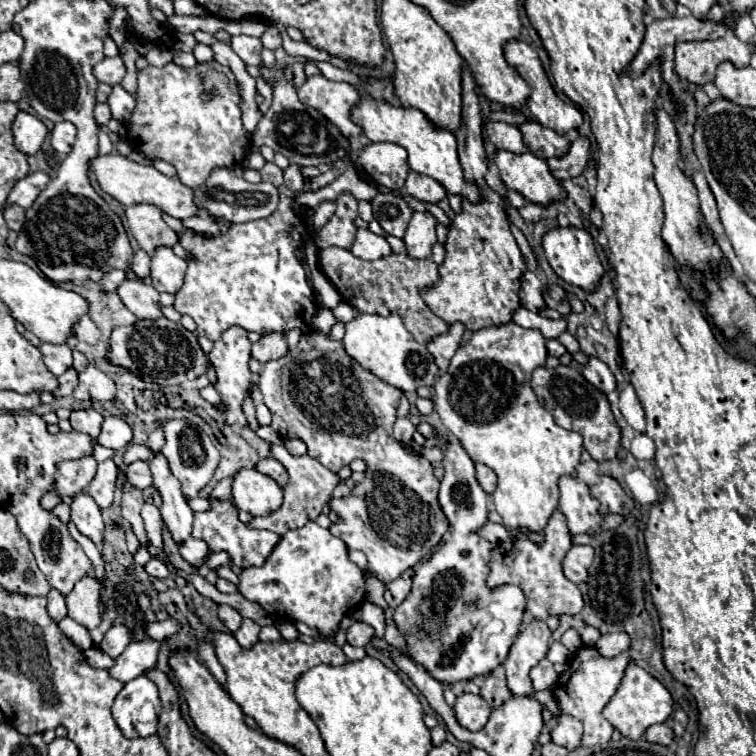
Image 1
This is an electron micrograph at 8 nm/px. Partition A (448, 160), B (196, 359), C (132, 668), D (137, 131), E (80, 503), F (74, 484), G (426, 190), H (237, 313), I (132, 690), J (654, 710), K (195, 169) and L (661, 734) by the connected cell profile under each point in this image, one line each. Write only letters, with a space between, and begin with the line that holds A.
A
B
C
D K
E
F
G
H
I
J
L

